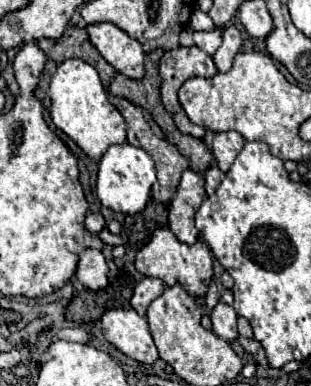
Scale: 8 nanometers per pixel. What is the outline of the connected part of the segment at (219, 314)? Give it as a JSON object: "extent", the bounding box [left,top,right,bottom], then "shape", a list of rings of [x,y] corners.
{"extent":[210,301,238,343],"shape":[[[218,301],[218,305],[210,311],[210,319],[212,319],[212,325],[214,325],[214,333],[218,337],[222,337],[224,341],[230,343],[238,337],[238,331],[236,331],[238,315],[232,309],[232,305]]]}

